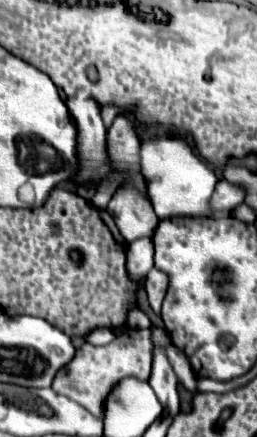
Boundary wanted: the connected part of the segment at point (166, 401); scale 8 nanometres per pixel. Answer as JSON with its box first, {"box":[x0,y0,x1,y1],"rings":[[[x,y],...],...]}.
{"box":[150,328,180,420],"rings":[[[152,328],[152,344],[154,344],[154,362],[150,374],[150,386],[156,392],[160,404],[164,406],[164,419],[172,420],[180,410],[178,398],[178,378],[172,370],[172,364],[166,358],[166,346],[171,343],[169,334],[162,328]]]}

